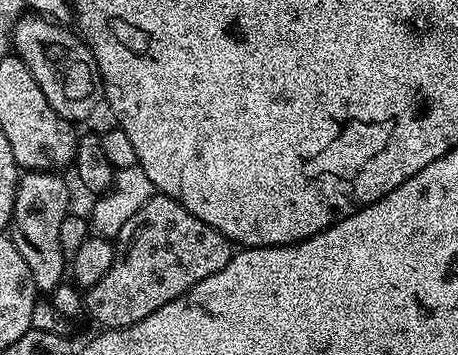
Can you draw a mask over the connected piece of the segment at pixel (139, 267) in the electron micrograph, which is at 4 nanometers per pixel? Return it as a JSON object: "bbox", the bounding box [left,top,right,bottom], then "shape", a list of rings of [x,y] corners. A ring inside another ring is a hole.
{"bbox":[84,194,234,330],"shape":[[[154,194],[147,206],[143,206],[143,210],[139,210],[139,214],[135,214],[135,218],[131,218],[123,230],[119,230],[115,238],[111,270],[107,270],[107,274],[103,274],[103,278],[99,278],[99,282],[95,282],[95,286],[84,293],[86,313],[90,317],[93,315],[105,330],[131,326],[147,318],[147,314],[155,314],[159,306],[167,306],[167,302],[184,296],[191,286],[203,282],[203,278],[223,270],[234,251],[234,245],[228,238],[219,234],[219,230],[207,226],[207,222],[199,222],[191,210],[179,206],[179,202],[169,196]]]}

